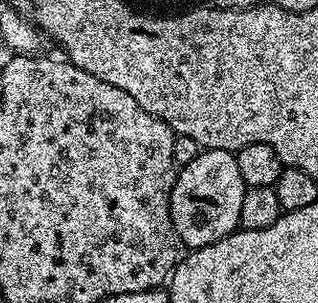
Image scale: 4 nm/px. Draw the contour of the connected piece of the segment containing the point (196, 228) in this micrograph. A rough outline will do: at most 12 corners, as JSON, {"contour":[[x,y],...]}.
{"contour":[[230,150],[175,175],[171,219],[187,248],[240,229],[247,185]]}

